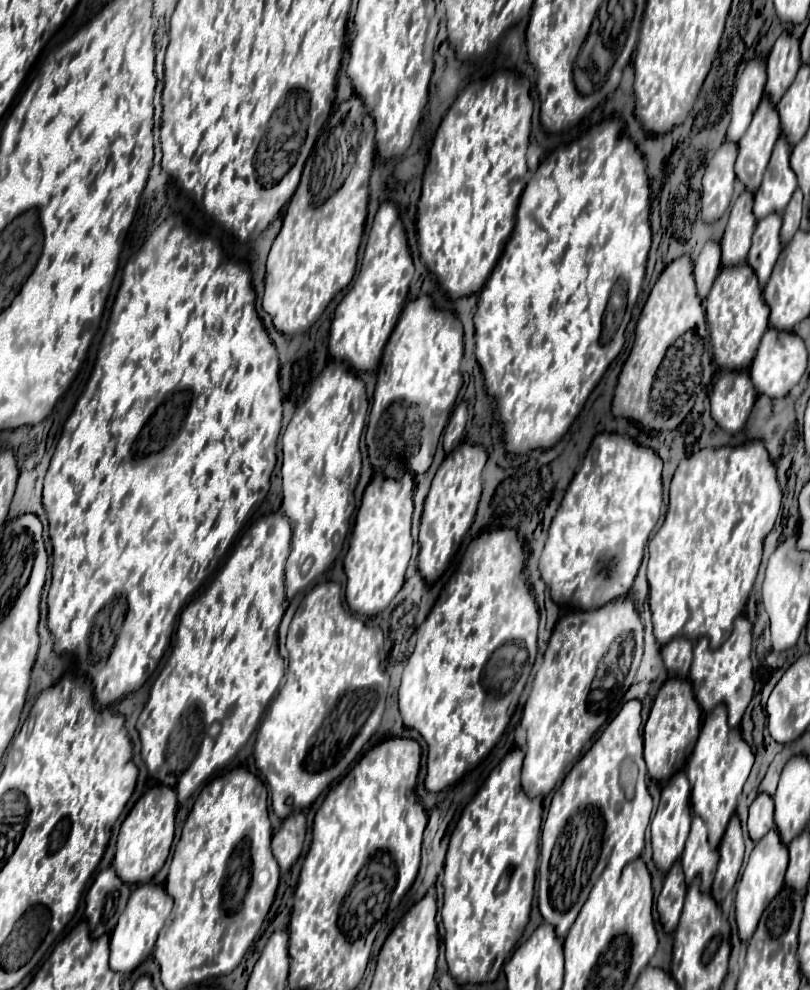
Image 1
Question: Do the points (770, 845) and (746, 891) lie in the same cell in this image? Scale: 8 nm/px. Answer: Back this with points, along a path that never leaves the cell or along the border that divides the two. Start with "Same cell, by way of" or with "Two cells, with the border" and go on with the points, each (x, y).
Same cell, by way of (758, 869)

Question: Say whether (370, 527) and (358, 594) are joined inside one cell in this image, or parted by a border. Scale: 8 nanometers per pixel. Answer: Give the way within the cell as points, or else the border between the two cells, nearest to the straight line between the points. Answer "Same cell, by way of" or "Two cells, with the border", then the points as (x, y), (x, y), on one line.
Same cell, by way of (369, 590)

